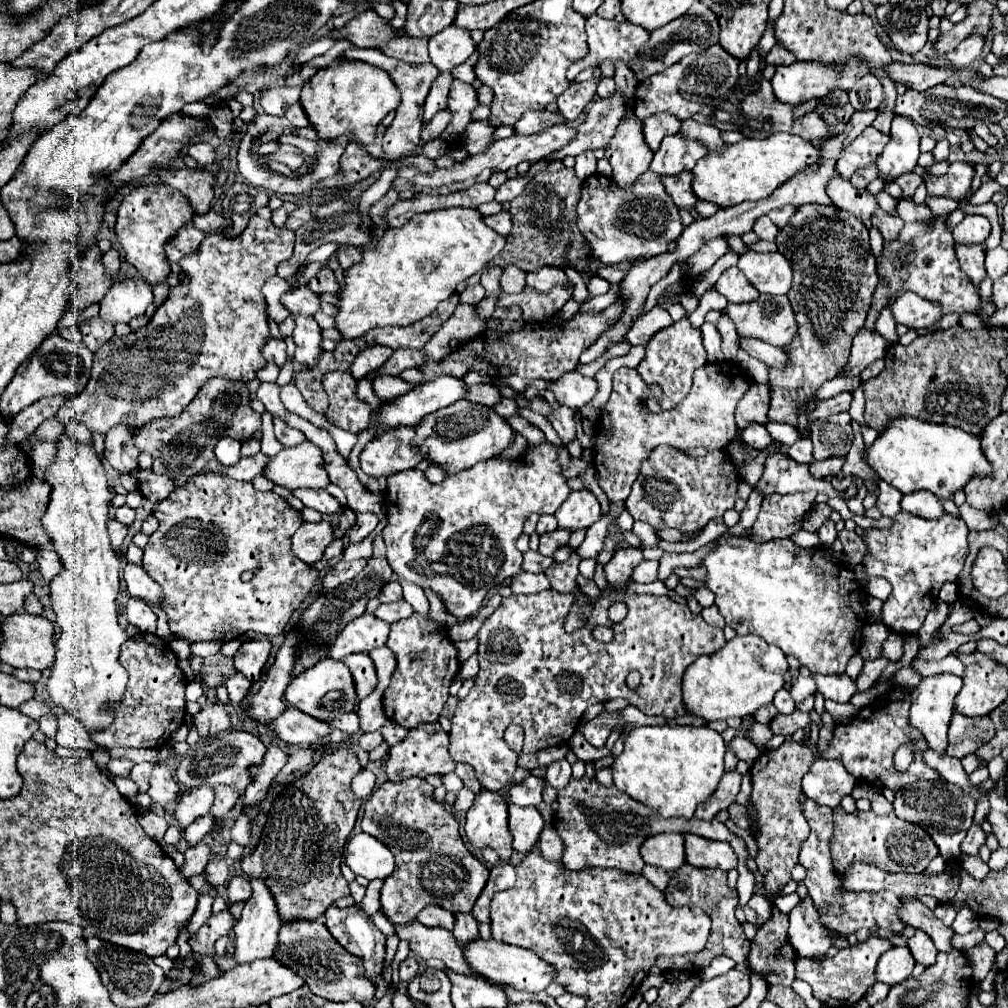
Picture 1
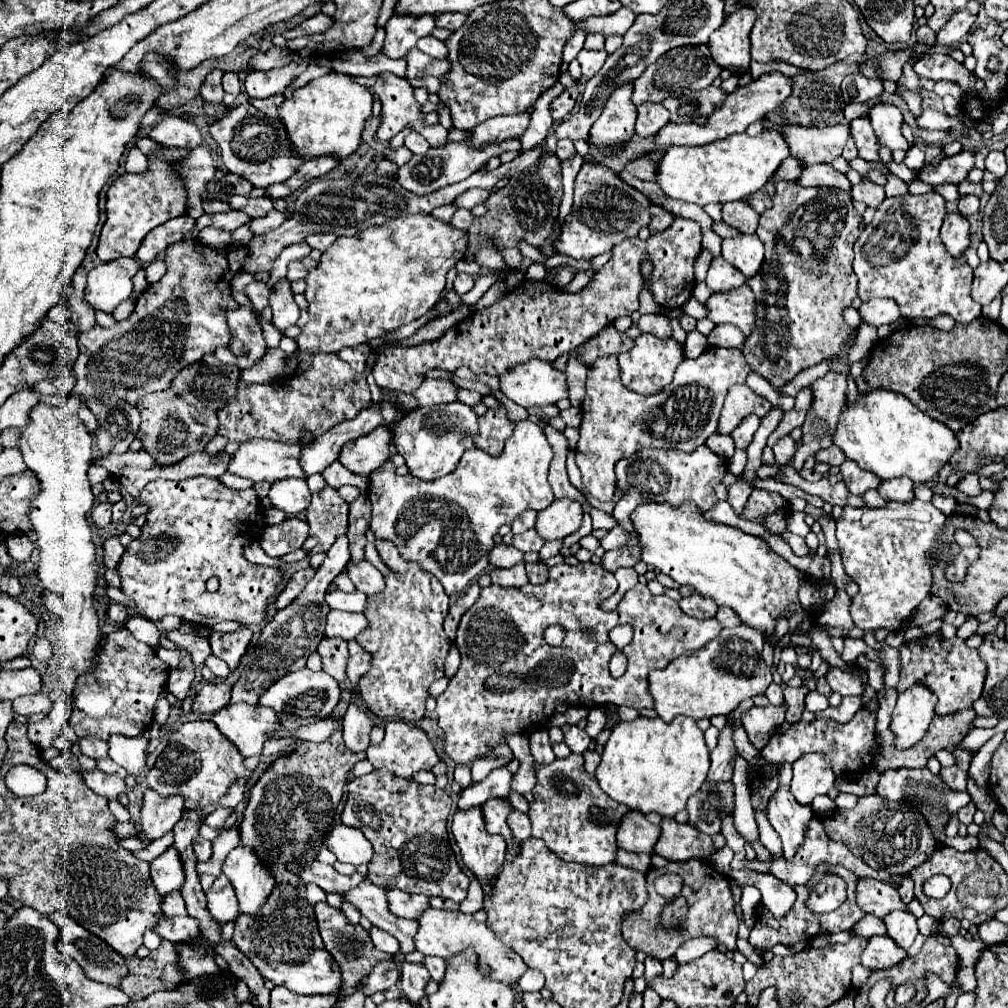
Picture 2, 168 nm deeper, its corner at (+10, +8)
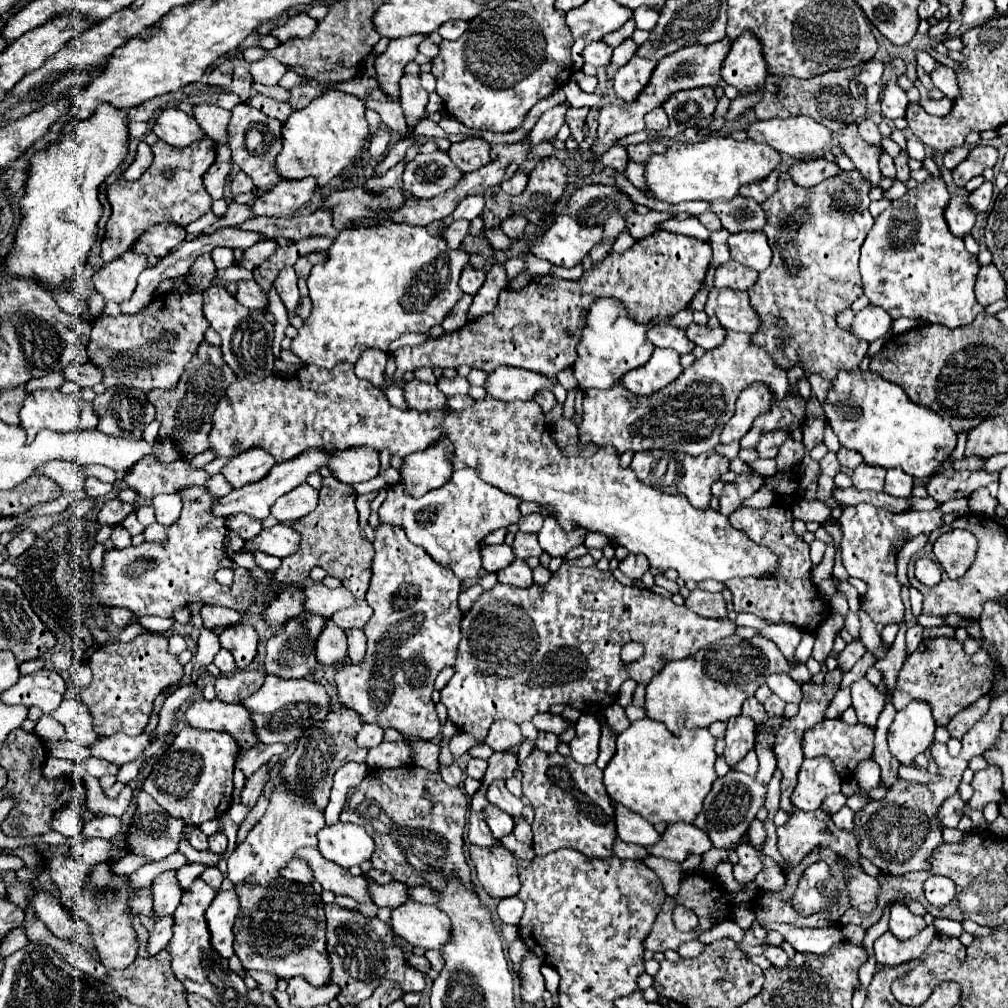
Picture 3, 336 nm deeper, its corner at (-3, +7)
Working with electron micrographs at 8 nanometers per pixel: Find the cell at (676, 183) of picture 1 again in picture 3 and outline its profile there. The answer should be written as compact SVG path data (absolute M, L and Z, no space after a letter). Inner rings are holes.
M646 142L644 144L630 144L630 146L626 146L626 150L628 150L630 160L638 162L638 164L644 164L644 160L648 160L648 156L654 154L650 144L646 144Z

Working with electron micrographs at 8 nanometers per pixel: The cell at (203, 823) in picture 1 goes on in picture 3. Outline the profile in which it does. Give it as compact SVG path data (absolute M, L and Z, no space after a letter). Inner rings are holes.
M128 854L128 856L124 856L124 858L120 858L114 866L112 866L112 870L114 872L122 872L122 874L132 874L132 872L136 872L140 866L144 866L144 860L140 860L140 856L132 856L132 854Z

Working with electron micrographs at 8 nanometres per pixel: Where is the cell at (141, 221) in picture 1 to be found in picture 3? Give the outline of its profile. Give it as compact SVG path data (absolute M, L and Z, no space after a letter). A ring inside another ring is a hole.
M204 138L200 142L186 146L186 148L174 148L174 146L158 140L156 144L152 144L152 152L154 152L154 162L138 180L134 180L134 182L116 180L114 184L108 186L108 200L112 204L112 216L106 224L106 238L102 242L102 260L104 262L112 262L112 260L120 258L122 254L130 252L132 246L136 244L136 238L140 238L148 228L152 228L160 222L172 222L178 226L188 226L190 222L198 220L200 216L204 216L210 210L212 198L204 188L202 176L214 164L214 158L216 158L214 142L210 138Z

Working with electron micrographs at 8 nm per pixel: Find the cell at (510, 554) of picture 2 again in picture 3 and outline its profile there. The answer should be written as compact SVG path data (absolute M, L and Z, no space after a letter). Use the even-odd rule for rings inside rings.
M508 544L482 548L482 564L484 564L484 570L488 572L498 572L500 568L506 568L508 564L512 564L514 558L516 556L512 552L512 546Z

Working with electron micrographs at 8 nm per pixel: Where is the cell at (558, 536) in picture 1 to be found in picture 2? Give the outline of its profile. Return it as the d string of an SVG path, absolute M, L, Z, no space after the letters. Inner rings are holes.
M535 529L525 531L521 535L513 535L513 543L515 549L527 553L527 551L539 551L543 547L543 539L539 539L539 535L535 535Z

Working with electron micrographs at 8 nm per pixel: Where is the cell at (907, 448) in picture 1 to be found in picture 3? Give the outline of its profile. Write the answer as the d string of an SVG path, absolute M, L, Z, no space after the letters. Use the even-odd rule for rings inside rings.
M840 372L824 404L824 414L840 444L856 450L870 466L902 468L906 474L928 480L956 448L956 432L928 406L912 402L906 392L872 372Z

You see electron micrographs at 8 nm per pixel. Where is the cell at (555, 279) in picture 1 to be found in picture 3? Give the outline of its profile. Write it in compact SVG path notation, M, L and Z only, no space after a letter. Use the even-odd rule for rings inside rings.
M500 228L488 230L488 232L484 232L484 236L486 236L488 242L490 242L496 250L500 250L500 252L508 252L508 248L510 248L510 244L512 244L512 240L510 240Z

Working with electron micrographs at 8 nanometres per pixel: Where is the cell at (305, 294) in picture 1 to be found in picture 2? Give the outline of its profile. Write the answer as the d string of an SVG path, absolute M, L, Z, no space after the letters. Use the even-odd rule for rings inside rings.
M253 281L251 285L245 287L245 295L249 297L249 301L251 301L251 305L253 305L253 311L261 313L261 311L269 305L271 289L269 289L263 281Z

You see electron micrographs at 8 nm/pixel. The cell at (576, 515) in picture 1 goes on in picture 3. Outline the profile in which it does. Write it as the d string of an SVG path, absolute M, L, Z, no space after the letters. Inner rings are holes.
M546 516L538 540L542 550L550 556L566 556L570 548L584 544L586 534L588 532L584 532L584 528L572 528L572 532L564 532L564 528L560 528L560 524L552 520L552 516Z

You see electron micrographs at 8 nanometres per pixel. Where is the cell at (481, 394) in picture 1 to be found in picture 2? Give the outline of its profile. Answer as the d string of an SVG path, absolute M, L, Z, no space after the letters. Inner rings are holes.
M425 379L417 391L413 391L417 405L419 407L429 407L429 405L441 405L441 403L451 403L457 399L457 387L449 381L443 379Z

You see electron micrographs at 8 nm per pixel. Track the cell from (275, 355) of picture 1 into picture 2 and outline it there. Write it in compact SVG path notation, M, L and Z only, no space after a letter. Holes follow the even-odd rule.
M249 305L231 309L225 315L231 327L231 339L227 349L237 357L235 365L239 367L239 371L245 371L249 365L255 365L267 351L263 331Z

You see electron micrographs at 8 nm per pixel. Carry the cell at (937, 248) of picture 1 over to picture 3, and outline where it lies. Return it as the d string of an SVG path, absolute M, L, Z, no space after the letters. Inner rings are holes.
M932 178L924 184L918 184L912 192L914 196L908 192L902 198L892 200L892 204L876 218L862 244L860 272L864 294L870 298L870 304L888 310L894 320L900 316L926 318L932 324L942 324L948 328L972 324L972 320L984 312L984 306L980 306L974 298L976 272L980 272L980 264L978 258L964 248L962 238L956 238L952 232L948 232L948 224L944 220L944 204L948 204L950 194L946 184L940 178Z

